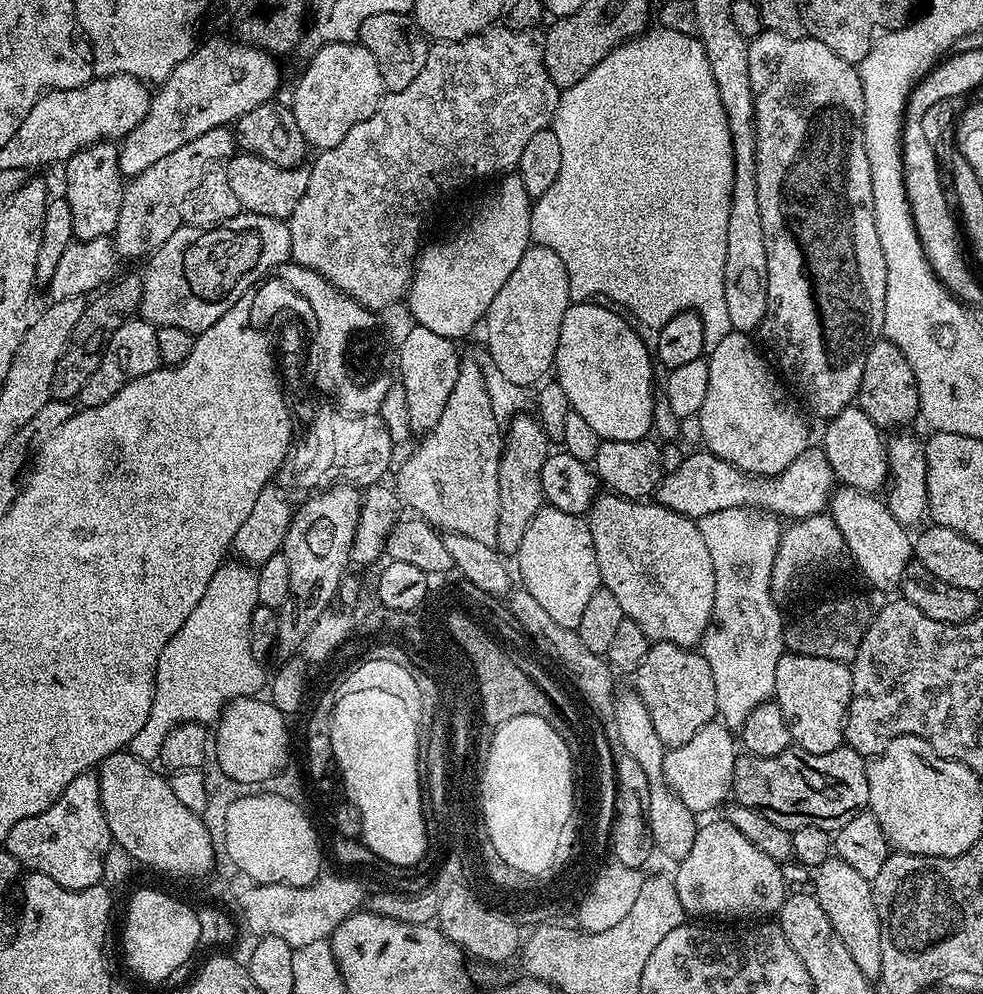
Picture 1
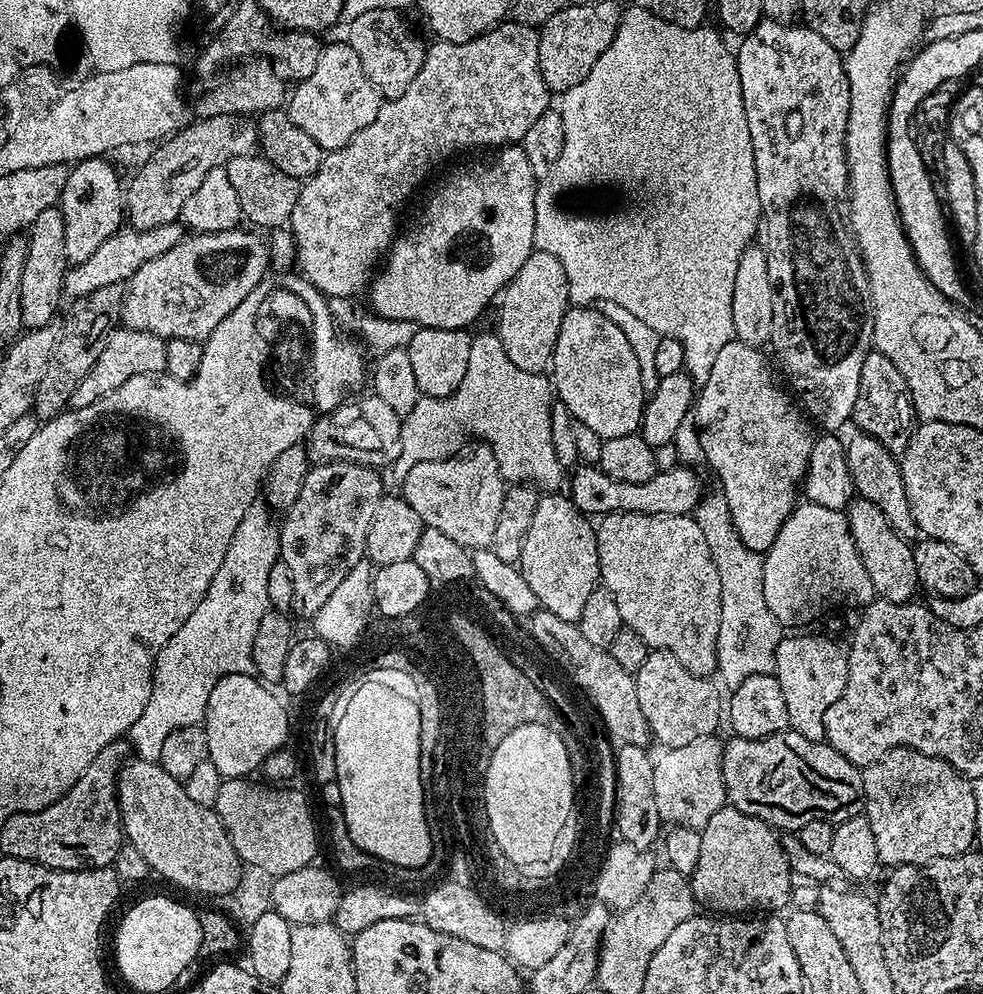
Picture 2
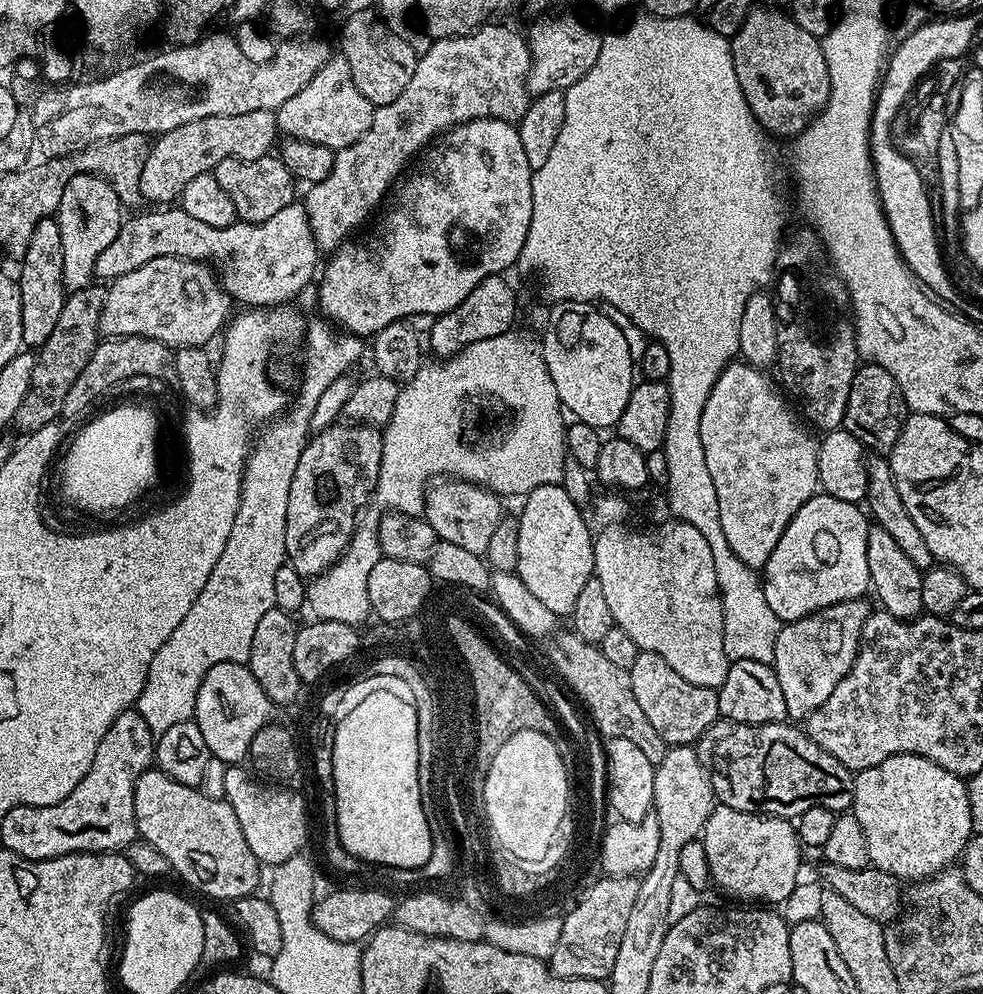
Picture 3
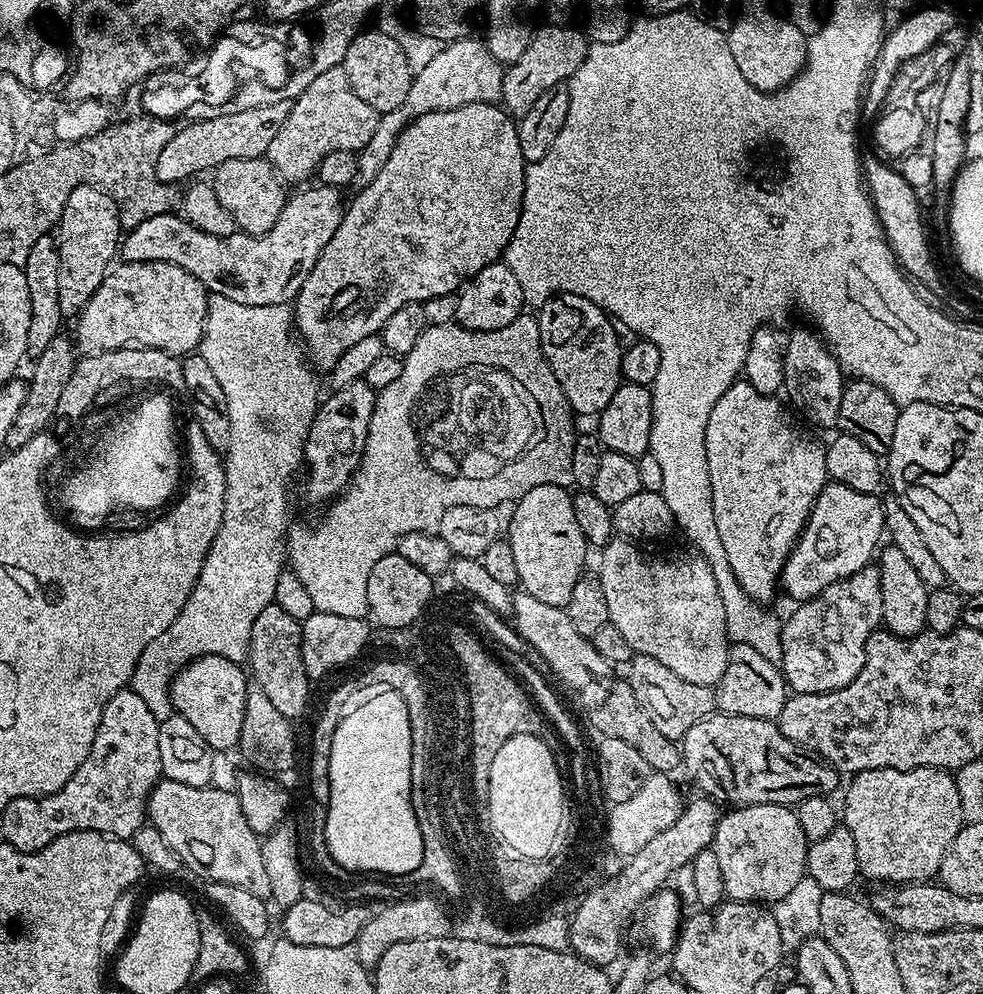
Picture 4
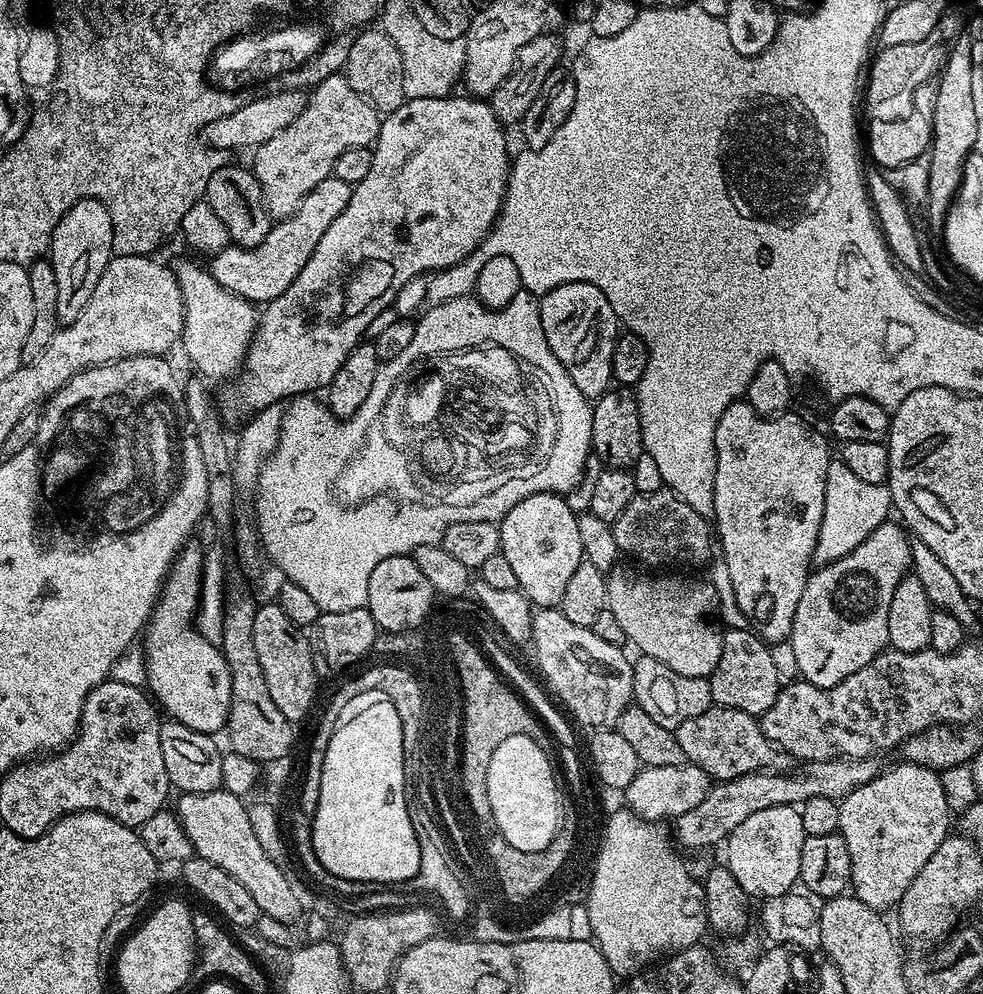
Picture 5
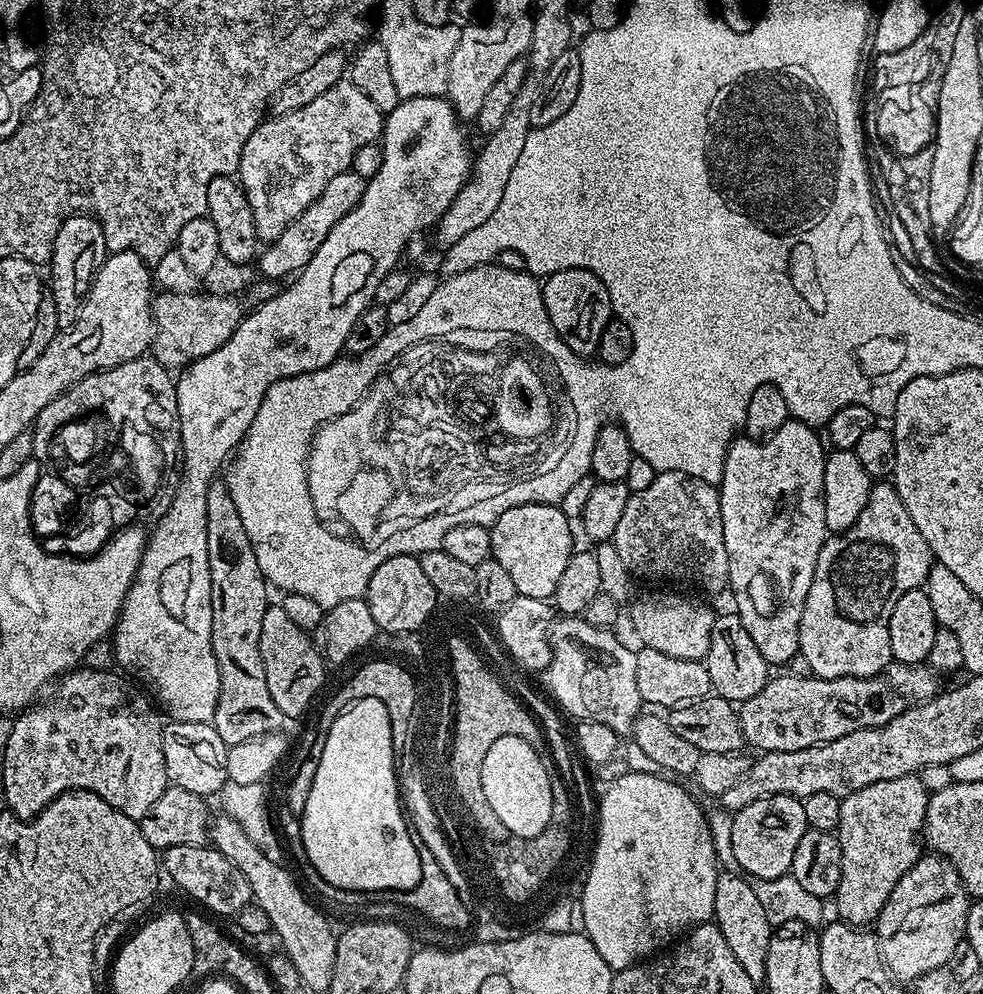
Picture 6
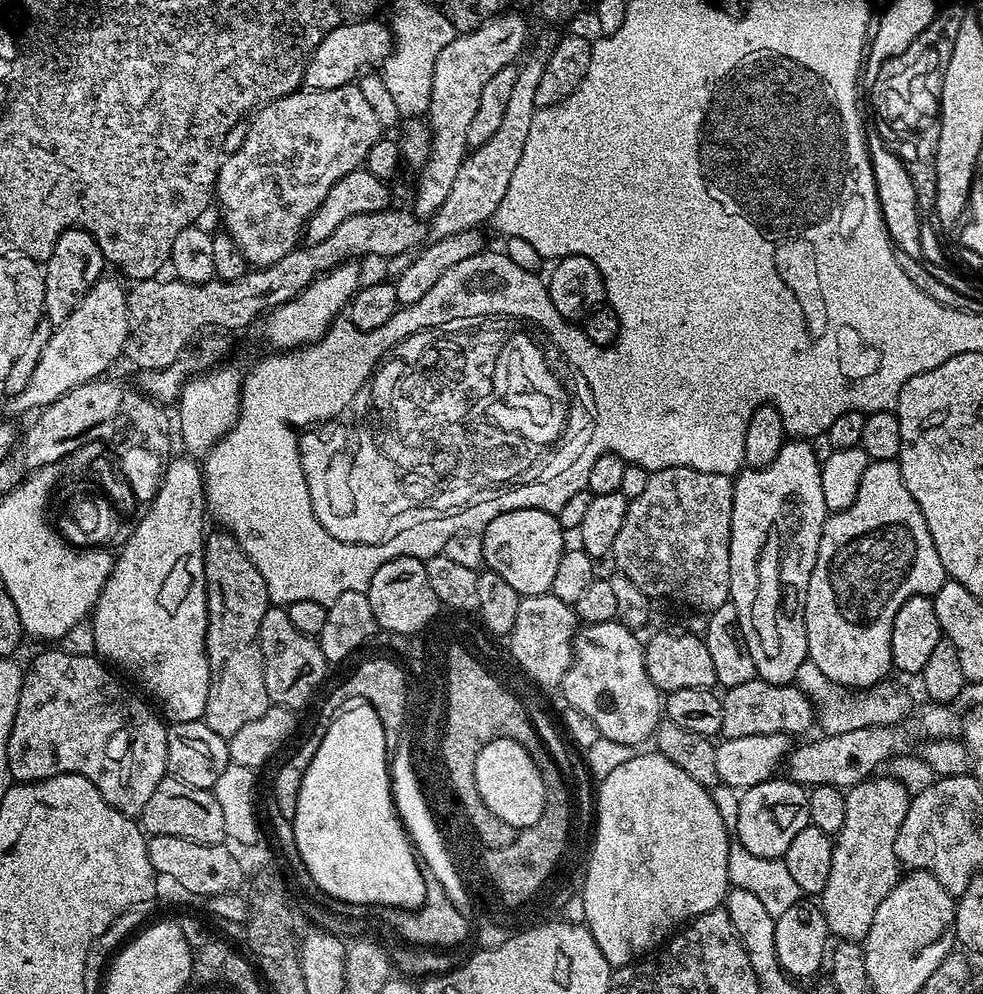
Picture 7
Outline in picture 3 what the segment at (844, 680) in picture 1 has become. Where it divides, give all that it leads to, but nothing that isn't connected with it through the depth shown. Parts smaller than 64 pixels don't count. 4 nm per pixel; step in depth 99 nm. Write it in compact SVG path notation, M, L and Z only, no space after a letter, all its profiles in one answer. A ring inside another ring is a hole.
M867 599L847 600L834 606L826 606L806 618L784 624L774 642L774 658L771 666L776 671L778 686L782 686L782 698L786 698L788 720L803 722L809 714L818 710L834 686L846 678L856 660L862 643L860 635L870 611Z

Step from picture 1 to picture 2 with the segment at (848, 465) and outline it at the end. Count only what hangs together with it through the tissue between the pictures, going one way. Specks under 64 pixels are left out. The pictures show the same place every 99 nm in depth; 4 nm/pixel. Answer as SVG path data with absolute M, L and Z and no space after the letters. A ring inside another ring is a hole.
M857 431L856 436L847 437L844 449L846 462L850 466L850 478L854 478L856 496L866 502L874 502L882 514L886 514L886 522L894 526L894 530L904 540L915 541L921 535L920 527L914 522L914 514L910 514L910 501L906 499L906 486L902 482L902 470L899 459L878 438Z

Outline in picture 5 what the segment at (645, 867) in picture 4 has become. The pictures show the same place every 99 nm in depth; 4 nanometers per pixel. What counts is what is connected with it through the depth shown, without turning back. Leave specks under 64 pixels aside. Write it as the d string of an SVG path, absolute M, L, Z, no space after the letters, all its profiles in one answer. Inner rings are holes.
M876 758L810 760L801 763L800 769L797 767L795 770L775 774L768 770L751 772L733 780L717 783L709 787L706 798L702 798L702 802L698 802L694 810L686 810L686 814L675 817L675 843L681 849L708 848L711 844L723 845L728 835L739 824L746 822L750 814L758 814L758 810L770 810L770 806L782 806L783 804L799 806L810 798L830 798L839 802L854 790L858 790L858 786L866 786L866 782L880 775L882 764L879 764L878 761L879 759Z

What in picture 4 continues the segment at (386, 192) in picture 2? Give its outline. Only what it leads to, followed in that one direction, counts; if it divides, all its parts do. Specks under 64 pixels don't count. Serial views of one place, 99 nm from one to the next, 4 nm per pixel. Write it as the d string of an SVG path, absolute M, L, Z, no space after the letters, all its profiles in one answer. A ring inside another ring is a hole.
M461 38L445 43L432 61L413 75L410 94L406 94L406 102L402 102L398 110L390 110L377 119L376 129L370 137L370 142L366 142L366 146L360 149L356 157L355 175L361 176L361 181L367 182L376 177L386 158L390 158L394 142L400 137L408 121L415 120L426 112L450 110L474 102L491 104L500 100L505 65L496 60L494 54L490 54L483 39L472 39Z

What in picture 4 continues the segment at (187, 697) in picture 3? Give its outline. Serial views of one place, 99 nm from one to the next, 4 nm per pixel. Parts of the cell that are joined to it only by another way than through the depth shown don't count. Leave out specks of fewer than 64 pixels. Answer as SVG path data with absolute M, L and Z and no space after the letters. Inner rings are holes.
M209 295L198 354L202 358L206 358L206 363L210 366L211 372L218 378L218 386L222 386L222 394L226 394L226 410L230 418L230 442L228 443L228 451L223 453L222 456L224 477L226 478L226 494L222 506L222 526L218 526L218 534L214 534L214 542L202 562L200 577L186 602L186 606L182 606L178 618L174 618L174 622L170 622L168 629L162 634L158 634L158 638L151 640L146 646L146 650L142 650L142 654L134 666L130 681L132 692L138 694L138 698L142 698L142 702L146 702L150 714L154 714L154 718L158 721L173 715L174 709L170 699L170 685L172 679L180 673L180 669L186 667L190 661L196 660L199 656L230 658L238 665L243 665L247 661L250 629L254 627L254 618L258 618L258 614L262 614L262 610L266 610L266 606L274 601L274 586L278 586L278 574L285 571L286 568L286 531L290 524L290 521L288 521L288 483L291 482L296 467L298 469L301 467L304 458L304 443L318 407L318 396L316 400L317 373L305 361L305 365L300 361L300 352L302 353L301 345L294 335L294 312L288 304L242 306L242 302L234 302L231 298Z

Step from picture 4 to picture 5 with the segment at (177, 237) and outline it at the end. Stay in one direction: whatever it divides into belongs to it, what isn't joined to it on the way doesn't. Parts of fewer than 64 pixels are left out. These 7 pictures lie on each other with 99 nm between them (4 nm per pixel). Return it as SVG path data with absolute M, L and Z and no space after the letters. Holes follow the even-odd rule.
M327 176L290 214L285 220L273 223L271 230L253 248L229 246L223 248L216 256L211 257L210 271L215 280L226 290L252 301L257 306L267 305L268 301L278 298L298 274L302 274L302 266L310 262L310 254L314 254L314 246L322 242L322 234L330 230L334 218L350 206L353 185L342 182L337 176Z

